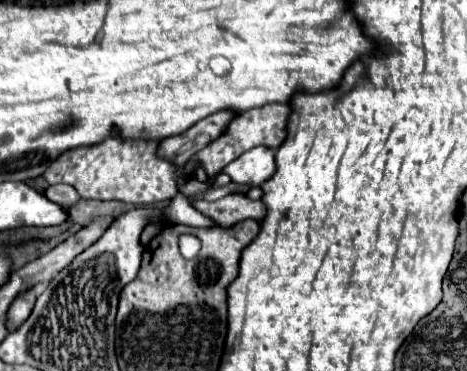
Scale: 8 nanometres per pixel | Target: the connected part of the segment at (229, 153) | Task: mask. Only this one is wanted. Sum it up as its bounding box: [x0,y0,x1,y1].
[186,104,288,176]

